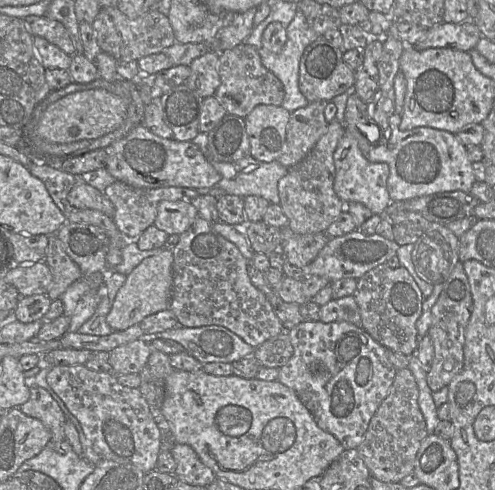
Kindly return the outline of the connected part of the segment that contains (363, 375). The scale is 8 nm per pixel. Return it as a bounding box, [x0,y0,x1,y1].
[278,321,398,449]

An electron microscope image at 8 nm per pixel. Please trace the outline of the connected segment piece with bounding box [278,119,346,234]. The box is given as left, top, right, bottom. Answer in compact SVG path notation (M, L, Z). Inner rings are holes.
M334 119L326 133L317 141L307 156L294 166L278 182L280 206L288 218L288 226L298 234L326 233L326 229L346 208L346 204L334 190L334 151L345 132L344 122Z

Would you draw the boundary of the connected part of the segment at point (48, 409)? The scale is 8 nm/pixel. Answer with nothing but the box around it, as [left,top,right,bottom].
[18,387,66,451]

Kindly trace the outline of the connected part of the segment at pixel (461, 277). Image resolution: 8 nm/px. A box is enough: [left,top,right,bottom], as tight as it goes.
[426,260,473,392]

